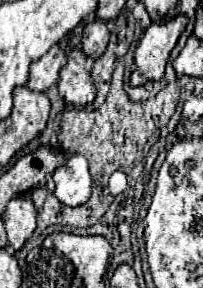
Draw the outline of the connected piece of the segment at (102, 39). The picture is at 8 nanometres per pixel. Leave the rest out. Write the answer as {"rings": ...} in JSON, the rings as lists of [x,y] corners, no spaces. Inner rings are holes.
{"rings":[[[89,20],[83,30],[83,54],[91,58],[99,58],[109,42],[109,28],[101,20]]]}

